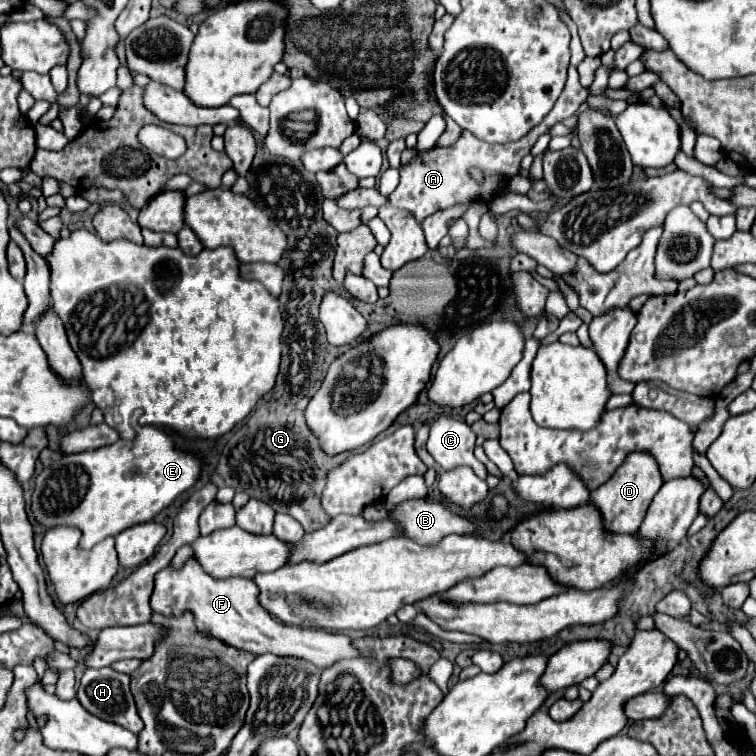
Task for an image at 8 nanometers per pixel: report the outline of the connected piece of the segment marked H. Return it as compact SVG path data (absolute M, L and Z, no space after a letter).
M102 667L102 669L86 669L84 671L84 677L80 681L80 687L78 687L78 701L82 703L82 707L86 711L90 711L92 715L104 719L104 721L110 721L110 723L116 723L132 733L140 733L144 723L136 711L136 705L134 705L134 697L130 693L130 677L124 675L124 673L116 673L114 669L110 667Z

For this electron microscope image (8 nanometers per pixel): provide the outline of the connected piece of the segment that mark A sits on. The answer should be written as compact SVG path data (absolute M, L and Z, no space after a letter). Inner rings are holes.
M570 65L568 67L568 81L566 81L564 91L558 97L554 109L528 135L524 135L518 141L506 143L506 145L492 145L492 143L480 141L472 133L464 131L464 135L452 147L446 147L446 149L434 147L426 153L416 153L416 157L412 159L410 165L400 167L400 185L396 187L396 191L392 195L388 195L390 205L394 205L398 209L406 209L406 211L414 213L418 221L424 221L428 215L432 215L440 209L448 209L448 207L458 205L458 203L468 203L476 197L490 201L494 191L498 187L502 187L506 183L506 179L514 177L518 173L522 157L530 153L530 149L534 147L538 137L548 133L554 123L566 121L568 117L578 113L578 109L582 107L582 103L586 101L588 95L590 95L590 89L580 85L578 71L574 65ZM470 167L478 167L484 171L484 183L482 185L478 185L474 179L470 179L470 175L468 175Z

